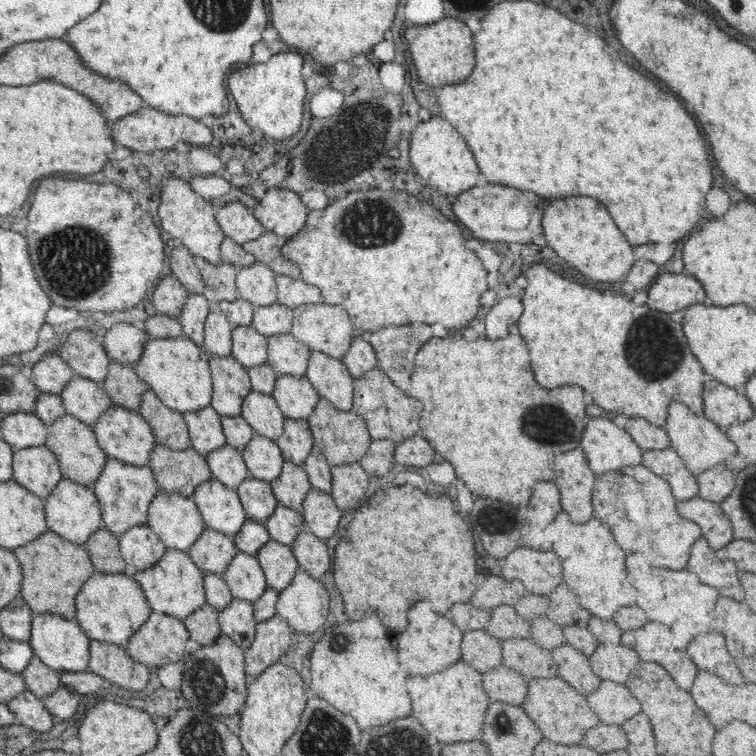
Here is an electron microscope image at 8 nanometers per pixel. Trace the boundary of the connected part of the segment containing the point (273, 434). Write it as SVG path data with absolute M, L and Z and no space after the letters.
M252 390L242 402L242 417L252 426L256 435L278 440L284 432L284 420L280 407L272 395Z

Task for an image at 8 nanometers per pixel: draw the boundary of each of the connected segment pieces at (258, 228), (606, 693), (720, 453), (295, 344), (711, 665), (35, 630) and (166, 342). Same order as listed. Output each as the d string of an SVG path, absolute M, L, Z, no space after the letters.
M230 202L221 207L216 212L215 218L225 237L241 246L258 239L266 231L255 215L240 202Z
M602 679L600 687L586 696L590 709L604 724L621 725L643 713L640 702L622 682Z
M684 403L669 404L668 418L662 428L670 439L670 446L680 455L686 468L695 476L718 464L723 465L737 452L736 445L726 437L724 428L703 414L693 413Z
M290 332L267 338L266 358L278 375L302 376L308 366L310 352L306 344L299 342Z
M704 634L697 636L688 644L688 654L698 668L718 674L725 682L739 685L745 678L738 668L737 660L728 654L728 647L722 634Z
M38 613L32 618L30 628L30 646L33 653L48 665L59 672L84 672L88 671L90 662L90 640L82 627L75 619L67 619L53 613Z
M185 335L166 339L152 338L151 342L146 344L142 357L135 363L134 372L142 381L148 383L158 399L171 409L181 413L198 412L211 406L212 375L208 354Z

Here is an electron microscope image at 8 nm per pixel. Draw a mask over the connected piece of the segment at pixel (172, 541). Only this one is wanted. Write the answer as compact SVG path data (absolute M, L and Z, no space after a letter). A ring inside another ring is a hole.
M160 491L148 510L147 525L170 549L186 553L206 528L192 498L178 493Z

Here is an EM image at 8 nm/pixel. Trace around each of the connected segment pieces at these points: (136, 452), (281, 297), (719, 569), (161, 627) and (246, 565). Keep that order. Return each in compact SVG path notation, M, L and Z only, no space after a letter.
M113 405L92 425L98 445L102 447L108 457L121 460L129 465L148 465L150 452L154 448L156 440L152 427L138 411L125 409L119 405Z
M278 275L275 278L277 286L277 302L289 306L291 309L298 308L302 304L321 302L320 289L306 284L299 277L292 278Z
M704 536L698 538L690 548L688 570L698 574L704 584L720 590L721 596L730 596L736 601L744 601L745 588L740 583L740 571L733 560L720 558L716 550L710 548Z
M153 611L123 646L130 658L156 668L156 664L178 662L188 638L184 620Z
M238 551L232 558L232 562L228 564L228 568L222 576L234 597L251 603L258 600L268 587L260 561L256 559L255 555L242 551Z

